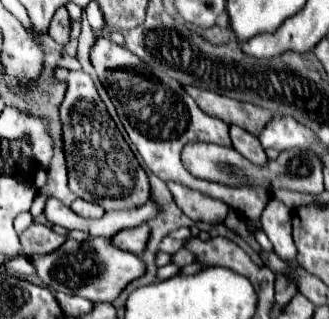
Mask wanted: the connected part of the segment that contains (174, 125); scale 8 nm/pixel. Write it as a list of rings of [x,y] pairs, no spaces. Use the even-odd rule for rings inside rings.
[[[98,37],[90,49],[90,61],[96,69],[96,75],[104,89],[108,91],[118,117],[138,149],[140,157],[144,159],[146,167],[160,177],[162,181],[176,181],[180,185],[186,185],[194,191],[200,191],[208,197],[220,199],[226,205],[234,207],[238,213],[244,213],[246,219],[258,221],[260,213],[266,207],[266,201],[270,195],[264,189],[254,187],[226,187],[220,183],[210,183],[192,177],[180,159],[180,153],[186,143],[216,143],[216,145],[232,145],[228,137],[228,125],[216,117],[210,117],[198,109],[194,99],[186,95],[182,85],[178,81],[164,81],[158,79],[152,69],[134,53],[130,53],[126,47],[120,47],[112,43],[106,37]]]

